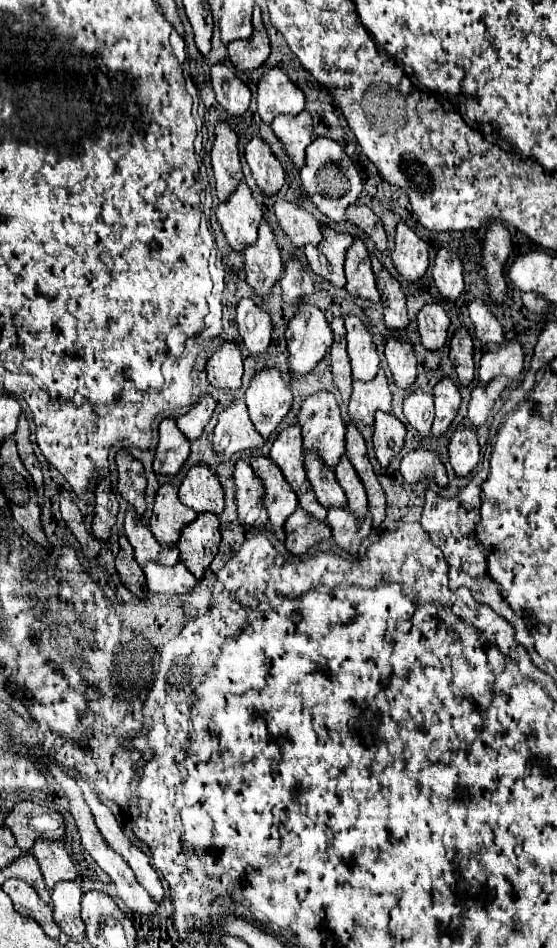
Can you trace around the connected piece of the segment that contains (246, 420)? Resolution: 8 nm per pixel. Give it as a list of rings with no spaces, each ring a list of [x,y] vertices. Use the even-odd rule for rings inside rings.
[[[234,399],[234,403],[220,413],[218,425],[212,435],[212,451],[224,461],[230,461],[232,455],[244,453],[250,449],[260,449],[266,441],[256,433],[244,399]]]

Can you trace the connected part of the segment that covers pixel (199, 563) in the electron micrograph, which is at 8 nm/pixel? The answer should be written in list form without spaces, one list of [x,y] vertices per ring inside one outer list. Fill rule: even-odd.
[[[204,513],[204,517],[196,517],[186,529],[182,529],[178,549],[180,549],[180,561],[186,565],[186,569],[196,577],[202,579],[204,571],[212,563],[214,555],[218,553],[220,543],[220,523],[212,513]]]

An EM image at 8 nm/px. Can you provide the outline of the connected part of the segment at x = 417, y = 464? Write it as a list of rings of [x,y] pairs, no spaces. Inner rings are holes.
[[[412,451],[408,453],[402,463],[400,463],[400,473],[404,481],[408,483],[420,483],[420,481],[430,481],[436,483],[438,487],[446,489],[448,487],[448,475],[440,459],[436,457],[434,451]]]

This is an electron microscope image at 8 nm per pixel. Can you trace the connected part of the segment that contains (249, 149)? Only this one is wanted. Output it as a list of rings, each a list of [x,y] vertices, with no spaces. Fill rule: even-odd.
[[[252,137],[252,141],[246,145],[244,157],[260,191],[266,197],[274,197],[284,185],[284,169],[272,155],[270,147],[260,137]]]

